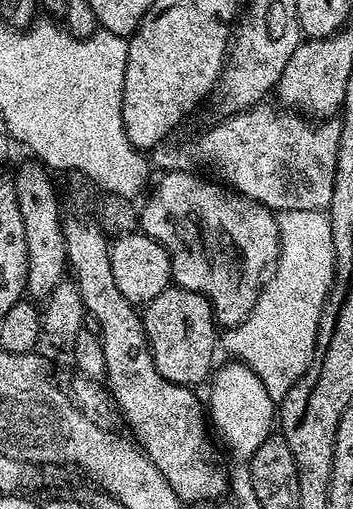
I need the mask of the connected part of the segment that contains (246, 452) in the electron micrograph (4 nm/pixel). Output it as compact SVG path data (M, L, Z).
M230 361L230 364L222 368L219 366L211 378L209 387L208 415L215 434L217 431L225 442L228 451L227 464L249 467L249 460L253 458L254 452L258 451L258 447L273 432L276 403L256 373L244 362Z

